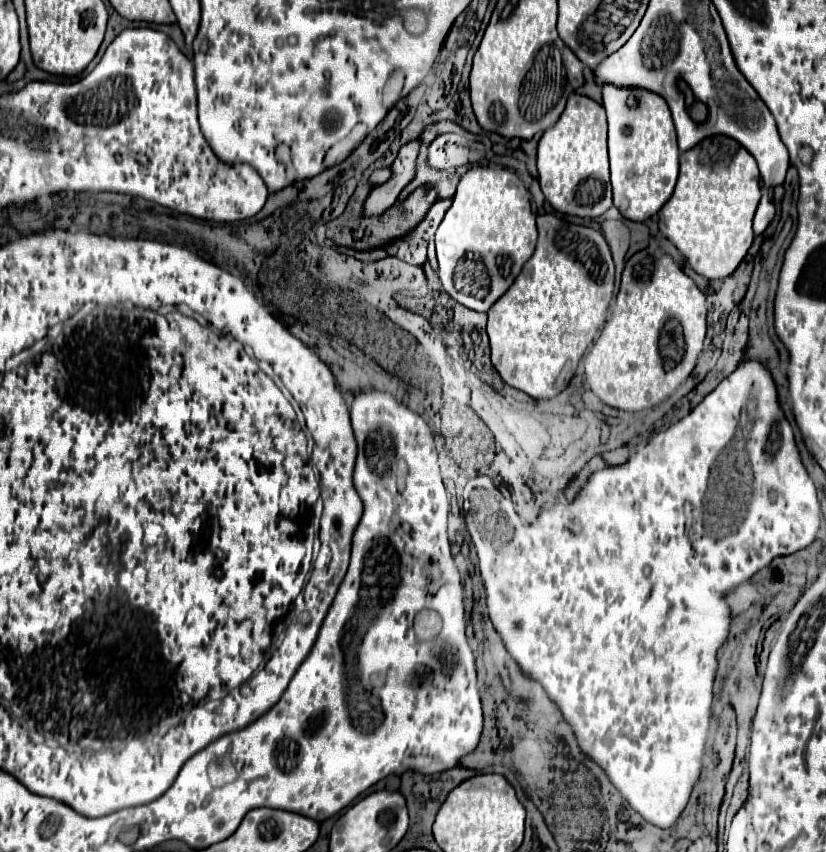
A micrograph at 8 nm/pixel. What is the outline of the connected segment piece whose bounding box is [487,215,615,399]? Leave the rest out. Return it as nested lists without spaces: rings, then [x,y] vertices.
[[[551,215],[537,217],[539,241],[533,257],[525,263],[523,271],[519,273],[515,283],[509,287],[509,291],[487,312],[487,335],[491,341],[491,361],[495,369],[499,371],[501,379],[507,385],[531,395],[533,399],[555,397],[563,387],[567,387],[579,359],[587,351],[599,327],[605,323],[607,309],[613,299],[613,281],[615,281],[615,271],[611,263],[605,279],[597,283],[591,279],[589,271],[577,259],[563,253],[555,243],[555,239],[561,239],[557,237],[561,235],[561,229],[557,229],[557,225],[553,227],[551,221],[541,221],[549,217]]]

